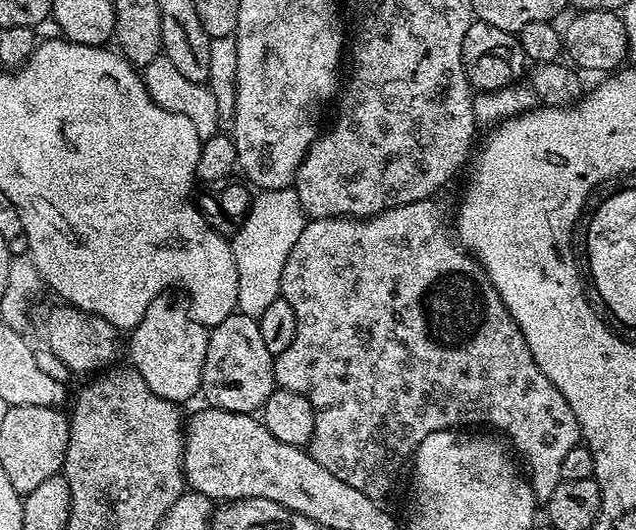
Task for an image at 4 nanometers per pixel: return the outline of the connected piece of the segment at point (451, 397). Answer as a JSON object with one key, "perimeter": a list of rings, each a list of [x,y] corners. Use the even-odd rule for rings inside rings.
{"perimeter":[[[436,198],[420,199],[407,205],[392,207],[370,215],[365,219],[309,219],[303,228],[299,239],[295,241],[283,265],[280,298],[295,309],[297,328],[295,341],[283,349],[273,360],[274,380],[301,379],[299,390],[307,397],[311,409],[315,413],[315,429],[307,444],[307,450],[327,473],[335,473],[339,481],[347,481],[355,489],[368,492],[369,487],[381,483],[385,491],[393,487],[393,478],[401,466],[406,466],[407,460],[416,452],[423,437],[436,431],[450,429],[469,429],[472,423],[486,423],[486,428],[503,433],[504,438],[511,444],[512,450],[523,460],[524,466],[533,470],[531,482],[533,496],[538,501],[547,501],[551,493],[562,483],[561,470],[563,457],[567,457],[570,449],[575,449],[582,442],[579,421],[575,421],[575,413],[571,413],[571,405],[567,405],[567,397],[539,369],[523,333],[518,329],[517,322],[511,317],[507,305],[503,305],[503,297],[495,289],[481,262],[461,246],[460,242],[445,228],[445,211],[437,204]]]}

